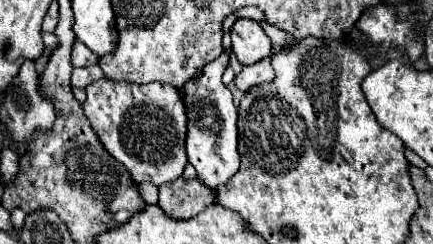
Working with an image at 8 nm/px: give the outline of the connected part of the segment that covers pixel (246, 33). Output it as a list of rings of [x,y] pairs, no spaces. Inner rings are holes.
[[[237,19],[231,27],[233,53],[241,65],[253,65],[271,55],[271,41],[253,19]]]

